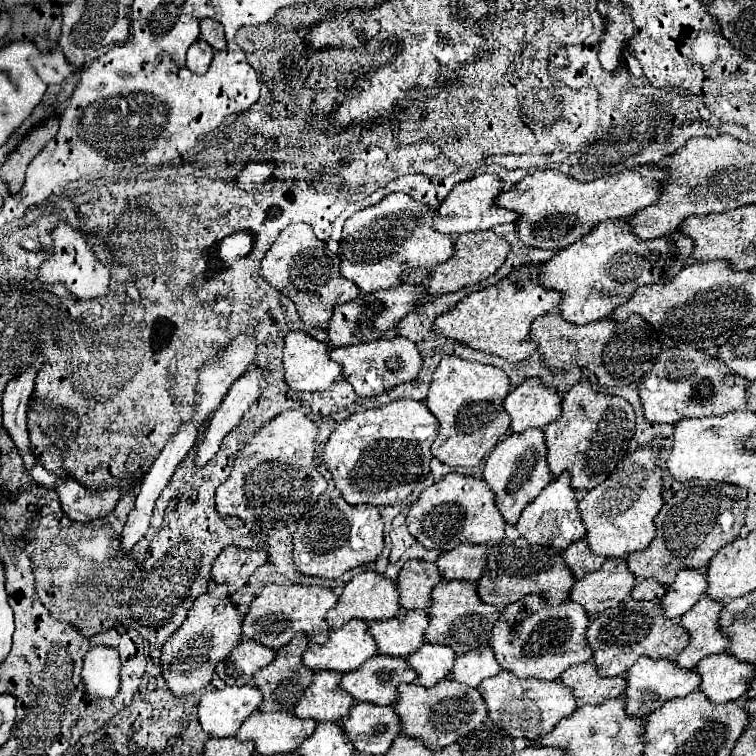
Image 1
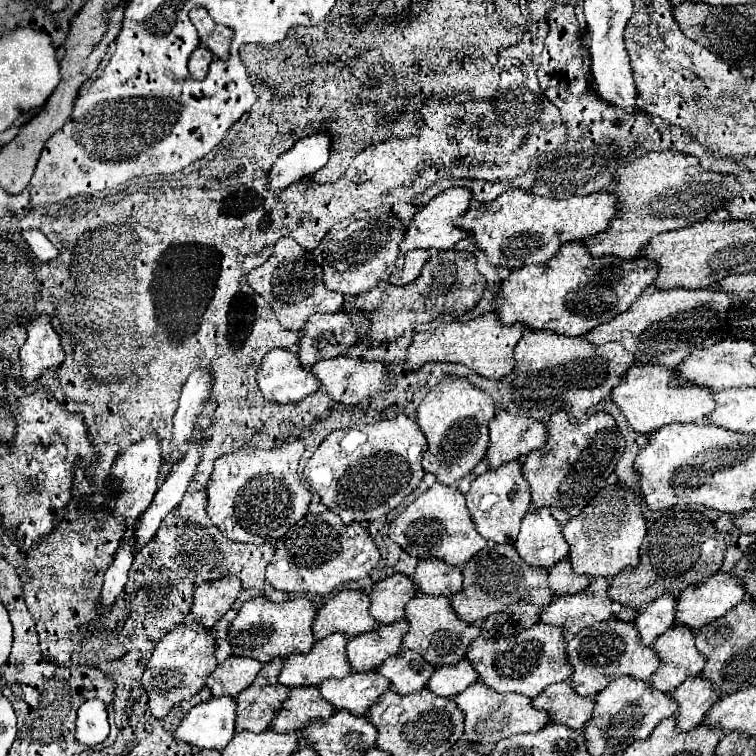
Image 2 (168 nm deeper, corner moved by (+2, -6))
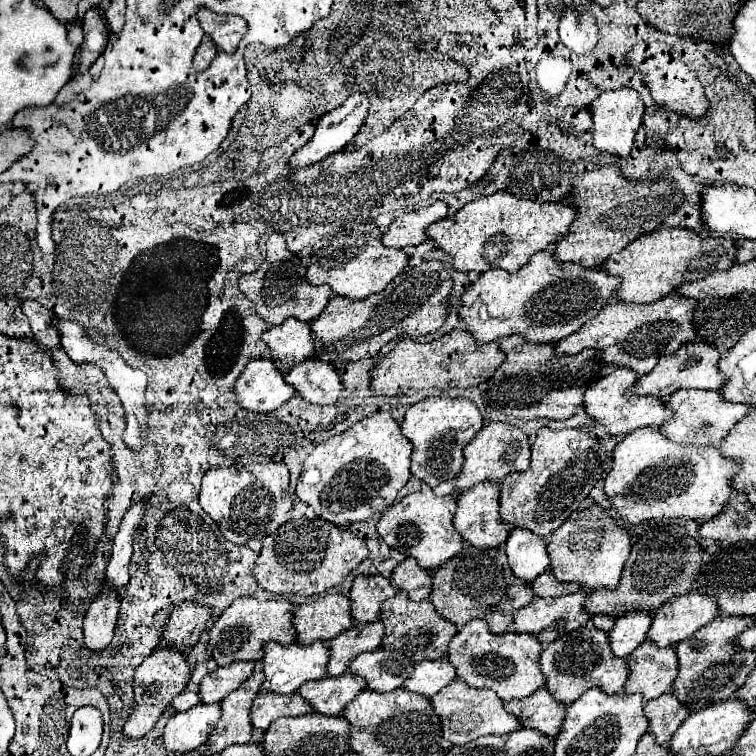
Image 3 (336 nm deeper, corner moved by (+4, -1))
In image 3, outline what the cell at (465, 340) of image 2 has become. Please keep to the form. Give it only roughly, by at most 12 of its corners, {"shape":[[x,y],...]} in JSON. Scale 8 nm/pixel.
{"shape":[[457,328],[405,338],[371,370],[375,394],[487,382],[499,342]]}

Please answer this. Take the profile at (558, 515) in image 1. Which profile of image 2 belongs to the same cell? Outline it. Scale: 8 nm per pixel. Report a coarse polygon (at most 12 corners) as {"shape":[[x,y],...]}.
{"shape":[[543,507],[523,517],[515,549],[549,571],[567,557],[561,525]]}

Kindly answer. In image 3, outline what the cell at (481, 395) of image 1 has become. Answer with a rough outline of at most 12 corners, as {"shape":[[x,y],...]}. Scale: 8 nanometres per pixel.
{"shape":[[463,396],[411,404],[401,424],[415,446],[411,474],[429,484],[457,476],[479,432]]}

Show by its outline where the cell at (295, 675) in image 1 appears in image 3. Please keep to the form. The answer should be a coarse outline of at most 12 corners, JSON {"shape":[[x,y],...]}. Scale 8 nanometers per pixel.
{"shape":[[263,670],[221,702],[207,752],[251,742],[251,702]]}

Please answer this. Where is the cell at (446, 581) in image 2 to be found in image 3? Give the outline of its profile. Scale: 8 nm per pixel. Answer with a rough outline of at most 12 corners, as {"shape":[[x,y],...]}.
{"shape":[[405,558],[391,582],[411,600],[427,600],[431,574]]}

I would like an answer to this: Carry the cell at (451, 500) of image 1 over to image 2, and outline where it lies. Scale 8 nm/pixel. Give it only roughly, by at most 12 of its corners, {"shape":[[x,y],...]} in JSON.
{"shape":[[429,487],[389,523],[411,557],[463,565],[487,543],[465,497]]}

